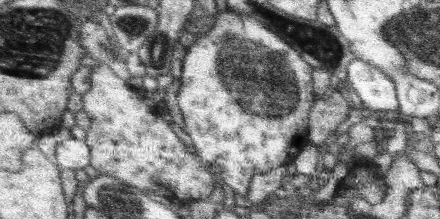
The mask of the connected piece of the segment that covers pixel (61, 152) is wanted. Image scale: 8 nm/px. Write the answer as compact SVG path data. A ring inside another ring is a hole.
M65 134L64 140L56 146L53 157L55 162L62 169L71 169L74 172L92 166L92 149L87 138L79 139L72 134Z

